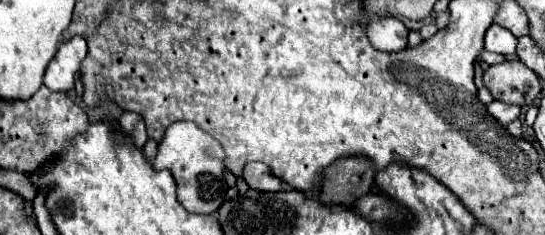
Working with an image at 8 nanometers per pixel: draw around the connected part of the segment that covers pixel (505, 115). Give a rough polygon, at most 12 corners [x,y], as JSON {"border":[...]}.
{"border":[[492,101],[488,113],[506,127],[520,117],[520,107]]}

